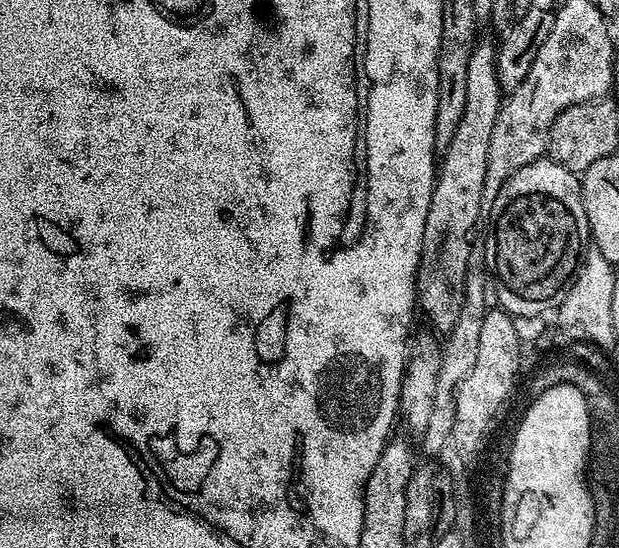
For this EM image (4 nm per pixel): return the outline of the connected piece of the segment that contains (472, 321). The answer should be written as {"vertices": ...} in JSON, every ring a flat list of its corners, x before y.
{"vertices":[[470,269,465,278,465,304,455,321,455,325,447,333,449,339,445,343,445,348,440,348,439,354,441,364,439,365,439,377,435,381,435,405,431,405,431,418,427,420,427,429,419,436,419,447,434,457,440,456,444,446,448,443,448,438,457,421,455,417,455,397,459,385,475,369,475,357,477,356,477,328,479,326,479,276,477,271]]}

